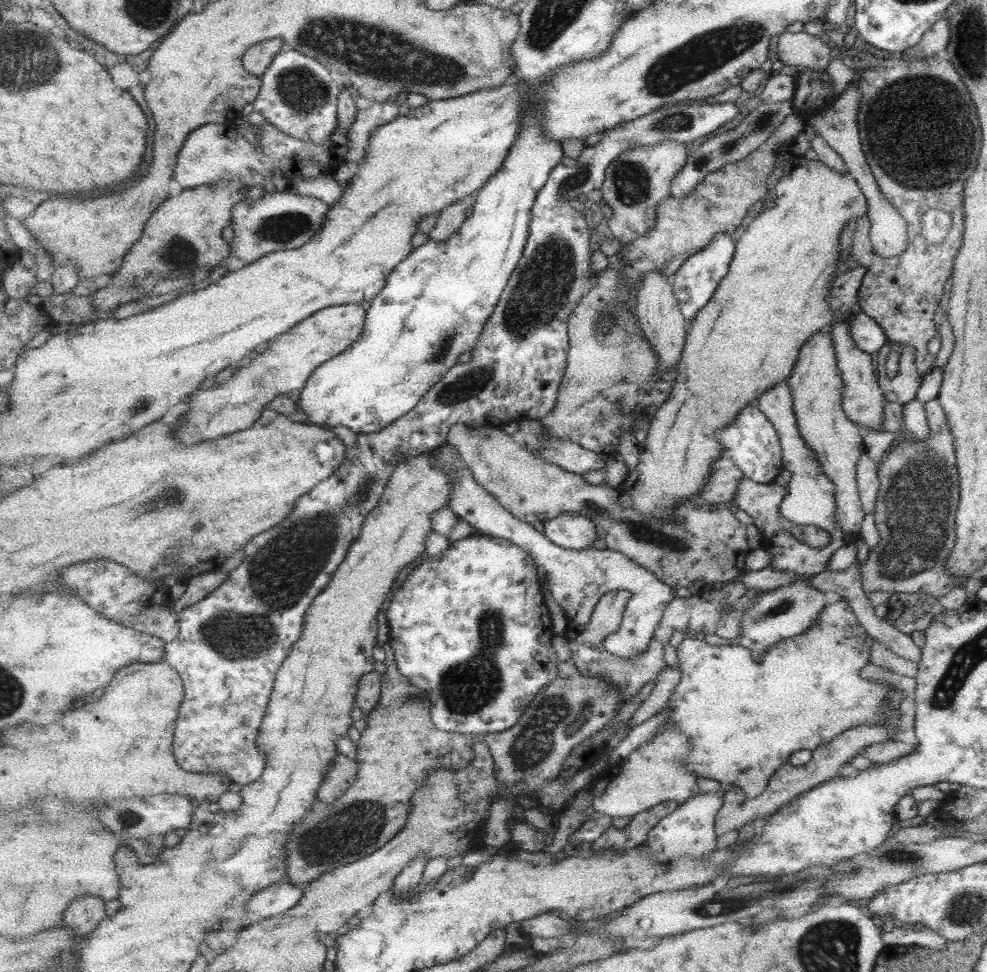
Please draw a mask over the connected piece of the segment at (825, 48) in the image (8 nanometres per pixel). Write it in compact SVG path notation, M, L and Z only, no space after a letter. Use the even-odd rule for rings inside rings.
M783 31L778 34L777 59L783 65L812 73L822 73L826 70L834 52L830 44L803 31L797 33Z

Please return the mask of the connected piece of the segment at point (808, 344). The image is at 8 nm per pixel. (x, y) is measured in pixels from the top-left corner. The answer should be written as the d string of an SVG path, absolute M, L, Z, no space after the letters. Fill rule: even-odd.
M827 329L815 331L800 346L786 381L790 388L797 434L815 456L823 476L832 482L836 523L845 534L845 543L853 543L860 538L859 524L864 516L856 485L856 465L863 446L857 428L841 410L841 392L844 388L836 367L833 341Z

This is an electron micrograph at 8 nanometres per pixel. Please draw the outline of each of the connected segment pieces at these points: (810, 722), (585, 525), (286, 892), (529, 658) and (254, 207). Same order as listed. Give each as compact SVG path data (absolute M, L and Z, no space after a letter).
M838 596L828 597L809 630L778 640L759 656L751 655L745 646L711 646L687 635L677 650L681 683L668 703L671 706L668 717L660 726L675 727L688 734L694 748L684 763L698 776L731 784L755 798L765 790L773 772L796 750L813 751L848 728L884 721L882 710L893 686L859 676L861 666L869 662L872 642L873 638L865 634L849 605Z
M577 513L560 514L543 524L543 534L563 548L583 550L598 539L595 523L588 516Z
M287 880L275 883L266 890L256 893L247 903L247 914L256 920L262 920L287 913L301 903L304 889Z
M471 534L471 536L456 541L444 552L444 556L436 558L430 555L421 565L407 576L398 591L393 594L392 601L387 608L386 616L389 624L389 642L394 647L398 669L403 675L413 681L415 685L429 693L432 700L431 714L433 722L439 730L463 733L472 736L479 733L500 733L518 724L530 704L540 693L559 676L558 651L554 647L553 620L549 608L545 604L545 596L541 591L542 579L538 575L538 563L521 545L511 540L491 535Z
M287 188L284 191L264 192L263 197L255 202L243 200L234 206L234 218L230 226L234 238L230 242L232 256L244 260L247 264L258 261L269 253L293 250L315 238L325 225L330 203L316 197L295 194Z

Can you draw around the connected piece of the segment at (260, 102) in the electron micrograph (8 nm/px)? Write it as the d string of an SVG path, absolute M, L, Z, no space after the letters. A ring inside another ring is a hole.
M283 48L268 71L260 76L261 90L253 110L289 136L315 144L330 140L338 128L338 102L342 90L333 82L327 66L293 48Z

